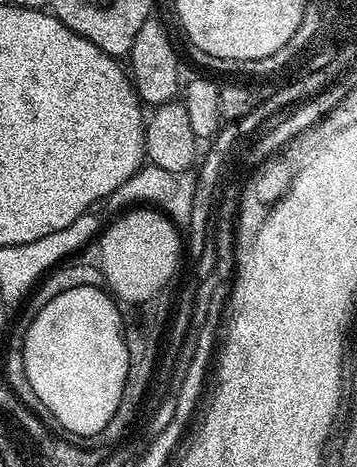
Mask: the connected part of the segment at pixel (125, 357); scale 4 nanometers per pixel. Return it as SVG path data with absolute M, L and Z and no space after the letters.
M81 287L75 289L68 289L65 293L60 293L57 297L53 298L53 301L49 303L49 305L45 306L41 309L40 312L36 313L36 317L33 318L33 323L30 325L28 331L24 335L24 347L23 347L23 357L24 357L24 365L25 365L25 373L28 374L29 383L32 385L34 392L36 393L37 397L41 397L41 401L44 403L44 412L47 415L51 414L53 418L59 422L58 426L62 428L64 431L70 431L73 429L74 431L79 432L82 437L89 437L89 435L103 435L106 432L107 426L109 425L111 418L117 413L118 403L121 401L122 390L125 387L125 379L127 375L127 370L129 369L130 359L129 353L126 351L126 341L124 339L124 324L125 319L124 316L121 314L121 307L118 302L103 287Z

